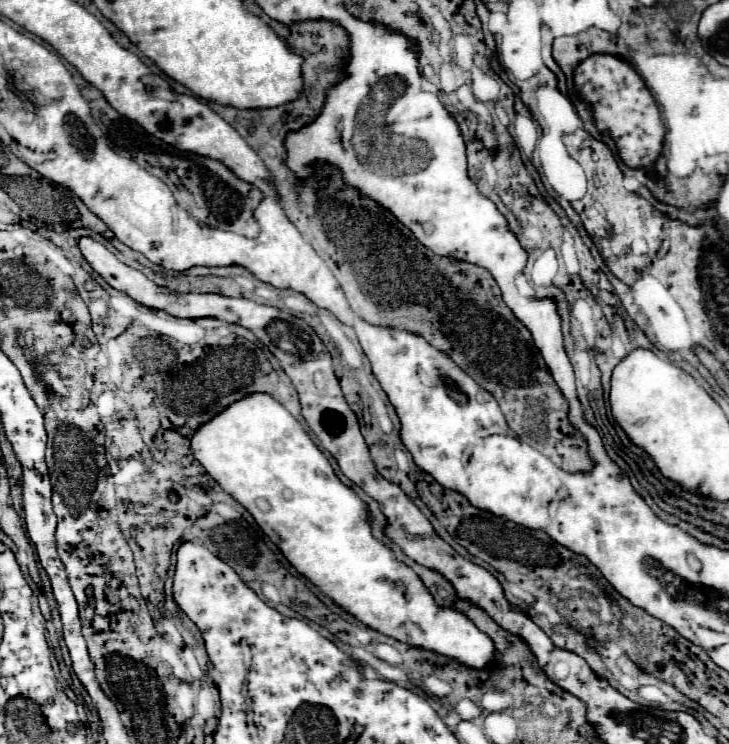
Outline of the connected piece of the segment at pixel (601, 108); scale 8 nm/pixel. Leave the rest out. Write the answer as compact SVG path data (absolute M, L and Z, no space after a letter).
M592 54L574 68L572 78L580 98L590 104L596 126L614 140L620 160L630 168L646 170L652 180L658 180L660 176L654 166L662 154L666 128L654 96L634 66L628 60L612 54Z

